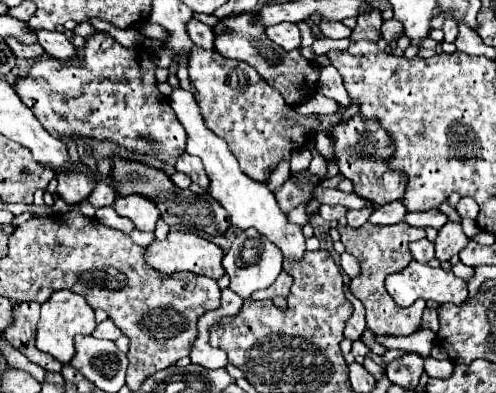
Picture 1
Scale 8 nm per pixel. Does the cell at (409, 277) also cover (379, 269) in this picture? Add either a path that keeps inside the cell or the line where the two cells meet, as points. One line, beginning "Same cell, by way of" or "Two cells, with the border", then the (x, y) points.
Two cells, with the border (413, 259), (402, 271), (393, 273), (384, 280), (386, 290), (393, 298), (393, 301), (402, 308), (413, 305), (418, 299), (428, 301)

